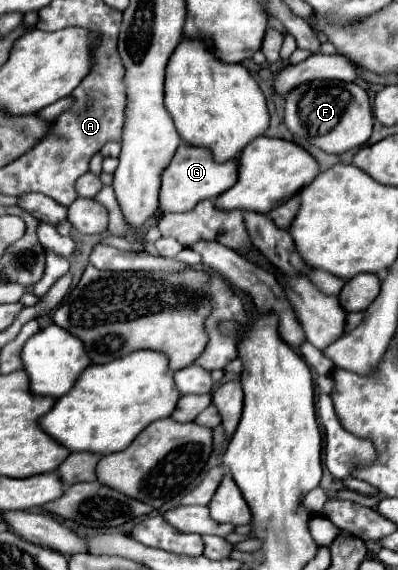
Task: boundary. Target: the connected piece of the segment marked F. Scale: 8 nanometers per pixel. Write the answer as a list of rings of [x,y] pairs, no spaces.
[[[317,79],[301,83],[289,91],[285,101],[285,125],[289,131],[313,147],[327,153],[345,153],[353,147],[363,145],[371,137],[373,113],[369,95],[357,83]]]

